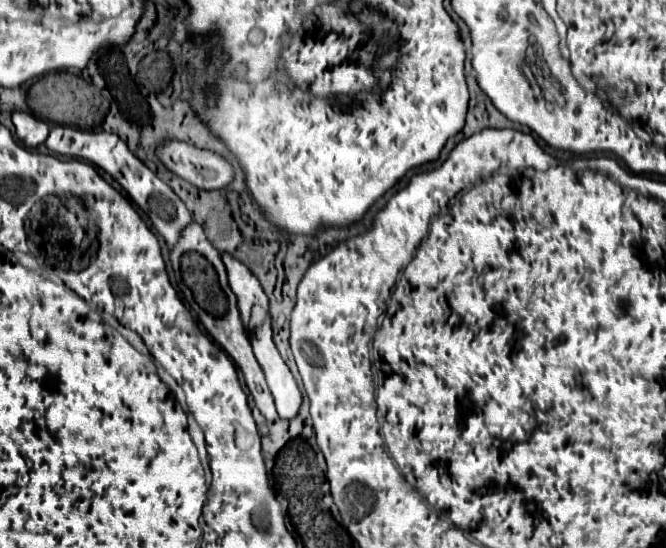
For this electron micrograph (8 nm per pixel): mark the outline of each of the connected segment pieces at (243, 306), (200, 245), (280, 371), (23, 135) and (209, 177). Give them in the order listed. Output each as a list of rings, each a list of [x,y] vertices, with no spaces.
[[[221,254],[221,256],[223,256],[223,262],[225,262],[225,268],[227,268],[229,286],[237,296],[237,304],[239,304],[243,322],[251,318],[253,306],[261,306],[263,310],[269,310],[267,294],[263,292],[259,280],[251,274],[251,270],[229,254]]]
[[[191,224],[183,230],[179,244],[171,250],[171,254],[187,254],[187,252],[197,252],[197,254],[219,254],[211,242],[205,238],[203,228],[199,224]]]
[[[265,322],[259,332],[257,340],[251,340],[253,352],[257,356],[257,362],[261,364],[269,390],[275,398],[277,412],[285,420],[293,420],[299,414],[301,408],[301,392],[299,386],[289,370],[289,366],[283,362],[279,356],[275,344],[273,344],[273,334],[271,334],[271,322]]]
[[[15,112],[13,114],[13,124],[15,124],[17,138],[29,148],[37,148],[49,136],[49,126],[41,120],[37,120],[35,116],[27,114],[27,112]]]
[[[165,142],[157,154],[169,170],[201,190],[225,190],[235,178],[231,162],[223,156],[185,142]]]

